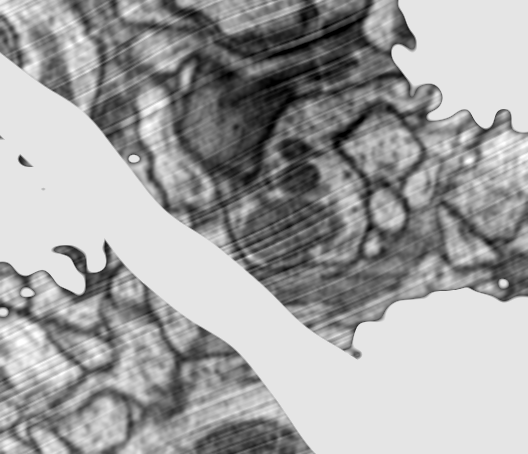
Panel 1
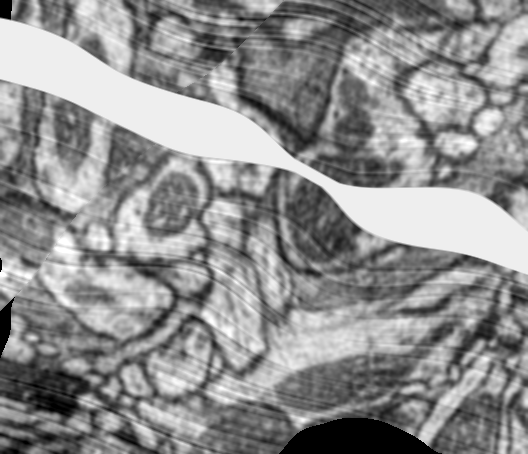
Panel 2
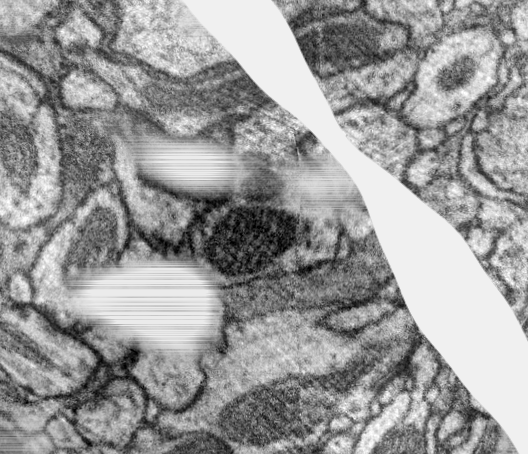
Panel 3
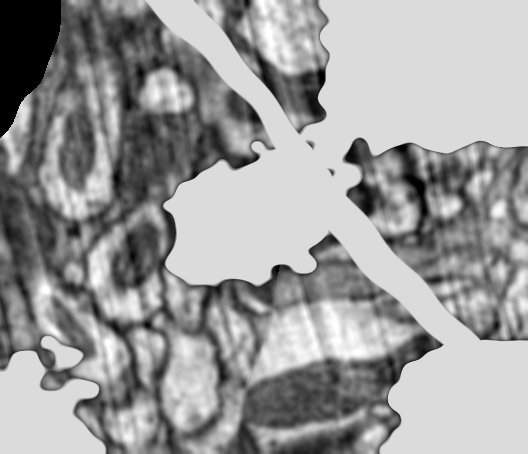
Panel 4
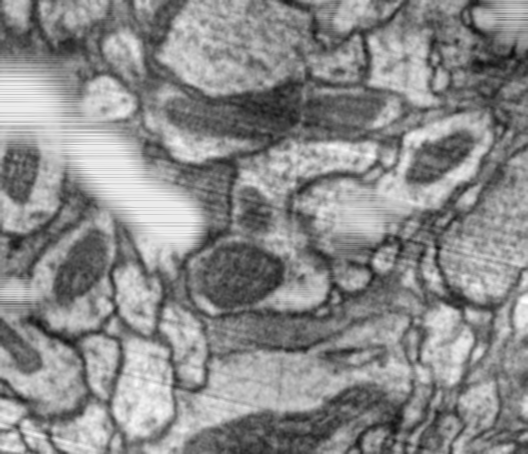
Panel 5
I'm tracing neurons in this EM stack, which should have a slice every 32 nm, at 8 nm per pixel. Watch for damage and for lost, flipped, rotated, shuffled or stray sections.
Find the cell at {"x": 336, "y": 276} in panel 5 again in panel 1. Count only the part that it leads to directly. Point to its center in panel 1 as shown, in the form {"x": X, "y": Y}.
{"x": 386, "y": 209}

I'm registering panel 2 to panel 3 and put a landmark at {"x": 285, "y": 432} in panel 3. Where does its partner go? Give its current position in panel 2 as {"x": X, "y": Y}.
{"x": 352, "y": 399}

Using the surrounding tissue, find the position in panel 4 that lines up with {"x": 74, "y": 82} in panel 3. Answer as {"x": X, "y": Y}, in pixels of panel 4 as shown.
{"x": 160, "y": 78}

